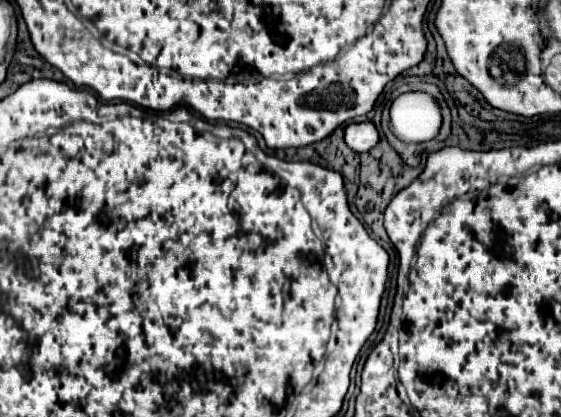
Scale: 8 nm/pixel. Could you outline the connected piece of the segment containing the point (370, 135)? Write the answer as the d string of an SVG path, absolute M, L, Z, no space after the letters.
M352 123L344 129L346 145L356 153L366 153L378 143L378 131L372 123Z

